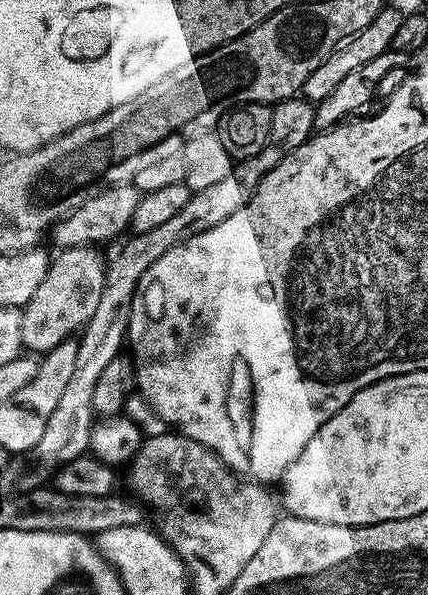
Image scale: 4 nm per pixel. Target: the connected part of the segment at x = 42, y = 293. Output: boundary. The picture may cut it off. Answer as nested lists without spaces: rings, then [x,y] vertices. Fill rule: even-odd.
[[[68,246],[57,251],[53,255],[48,272],[32,295],[32,300],[21,307],[22,323],[20,324],[20,336],[22,345],[31,355],[45,356],[50,350],[60,344],[71,341],[92,320],[92,312],[100,305],[100,292],[104,292],[104,280],[106,279],[107,259],[102,259],[101,249],[93,246]]]

